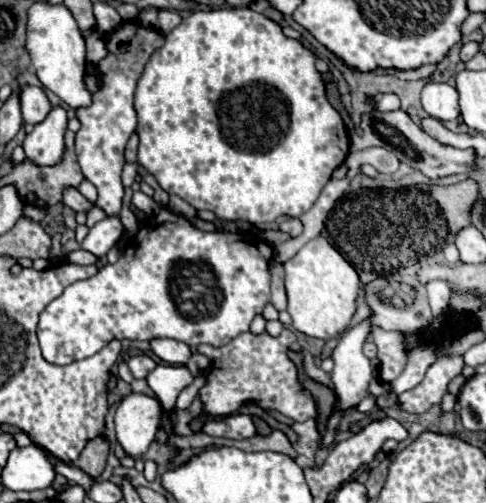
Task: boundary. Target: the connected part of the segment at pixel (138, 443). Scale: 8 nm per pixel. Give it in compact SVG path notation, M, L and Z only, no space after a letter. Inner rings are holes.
M129 394L115 412L117 442L131 458L143 456L153 442L159 426L161 404L145 394Z

